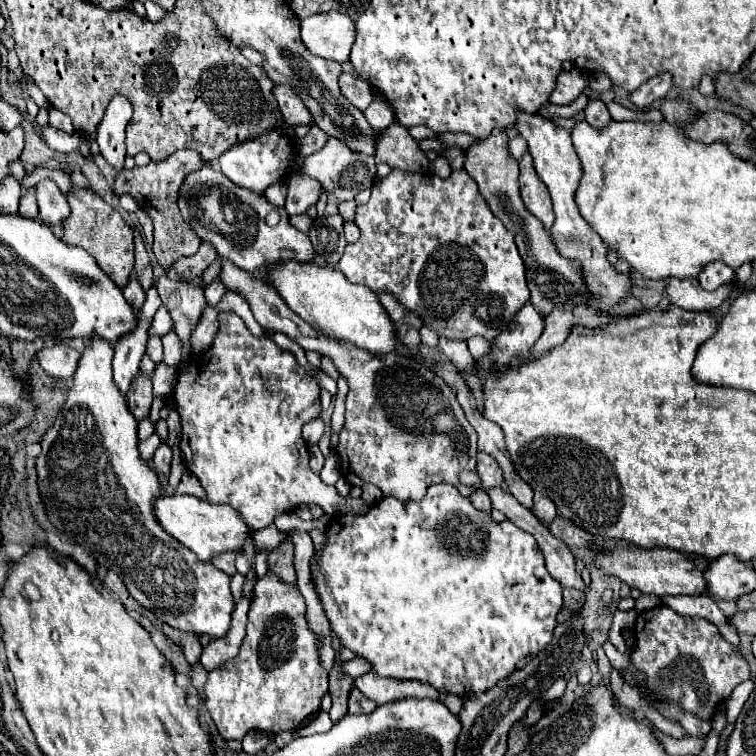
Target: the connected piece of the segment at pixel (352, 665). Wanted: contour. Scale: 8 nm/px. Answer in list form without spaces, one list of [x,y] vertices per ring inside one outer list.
[[[353,658],[353,660],[345,662],[345,668],[347,668],[349,672],[353,672],[353,676],[351,676],[351,678],[357,678],[359,674],[365,674],[365,672],[369,672],[369,662],[365,662],[365,660],[359,660],[359,658]]]

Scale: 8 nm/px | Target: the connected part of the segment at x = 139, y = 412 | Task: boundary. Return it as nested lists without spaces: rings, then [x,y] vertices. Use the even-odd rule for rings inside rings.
[[[139,374],[133,384],[131,390],[127,392],[127,406],[131,410],[131,414],[137,420],[143,420],[149,416],[151,410],[151,402],[153,402],[153,392],[151,392],[151,380],[145,374]]]

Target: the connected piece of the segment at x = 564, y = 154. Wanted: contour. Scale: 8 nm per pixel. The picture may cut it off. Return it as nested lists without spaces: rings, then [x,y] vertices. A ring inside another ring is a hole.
[[[519,112],[515,128],[527,140],[535,170],[537,170],[539,178],[547,184],[551,198],[553,198],[555,222],[549,232],[551,232],[551,240],[553,240],[555,248],[561,250],[561,254],[565,254],[567,260],[579,262],[583,276],[585,276],[585,284],[589,288],[587,308],[599,308],[601,312],[611,314],[611,310],[617,304],[625,302],[625,298],[631,294],[633,280],[631,280],[631,274],[617,272],[615,266],[609,264],[609,260],[607,260],[609,246],[597,236],[597,232],[593,232],[589,228],[585,218],[579,214],[579,208],[575,204],[575,192],[577,192],[577,184],[581,178],[581,162],[577,160],[571,132],[557,126],[553,120],[547,120],[539,114],[525,114],[525,112]]]

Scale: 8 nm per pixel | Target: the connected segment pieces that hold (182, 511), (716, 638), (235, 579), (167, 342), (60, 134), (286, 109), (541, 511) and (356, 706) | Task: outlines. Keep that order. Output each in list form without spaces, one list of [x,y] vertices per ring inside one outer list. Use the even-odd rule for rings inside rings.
[[[157,496],[153,502],[153,514],[161,522],[161,528],[169,532],[173,538],[177,538],[183,546],[187,546],[191,552],[197,554],[199,560],[209,562],[213,556],[221,552],[241,552],[245,546],[245,540],[249,538],[249,528],[241,520],[239,512],[225,504],[209,504],[205,500],[199,500],[195,496]]]
[[[659,604],[637,614],[633,632],[637,646],[631,660],[647,674],[649,692],[659,700],[677,702],[705,720],[711,720],[717,704],[725,702],[733,688],[751,676],[741,652],[727,644],[717,626],[705,618],[681,618],[669,606]]]
[[[236,572],[236,574],[231,578],[230,588],[235,603],[237,603],[241,598],[244,581],[245,577],[239,572]]]
[[[171,330],[161,340],[163,340],[163,362],[167,366],[179,366],[179,362],[181,362],[181,338]]]
[[[43,126],[39,128],[41,132],[41,138],[45,140],[45,144],[53,150],[59,150],[59,152],[77,152],[79,150],[79,142],[81,142],[81,134],[67,134],[63,130],[57,130],[53,126]]]
[[[275,86],[273,94],[275,94],[277,102],[279,102],[281,114],[283,114],[287,124],[291,124],[291,126],[313,124],[313,116],[309,112],[309,108],[305,108],[303,100],[293,92],[293,88],[289,88],[289,86]]]
[[[535,492],[535,516],[537,516],[545,526],[557,516],[555,504],[553,504],[547,496],[541,496],[541,492]]]
[[[353,688],[351,690],[351,696],[349,696],[349,712],[351,714],[367,714],[367,712],[373,712],[377,704],[373,700],[369,700],[367,696],[363,696],[363,692],[359,688]]]

